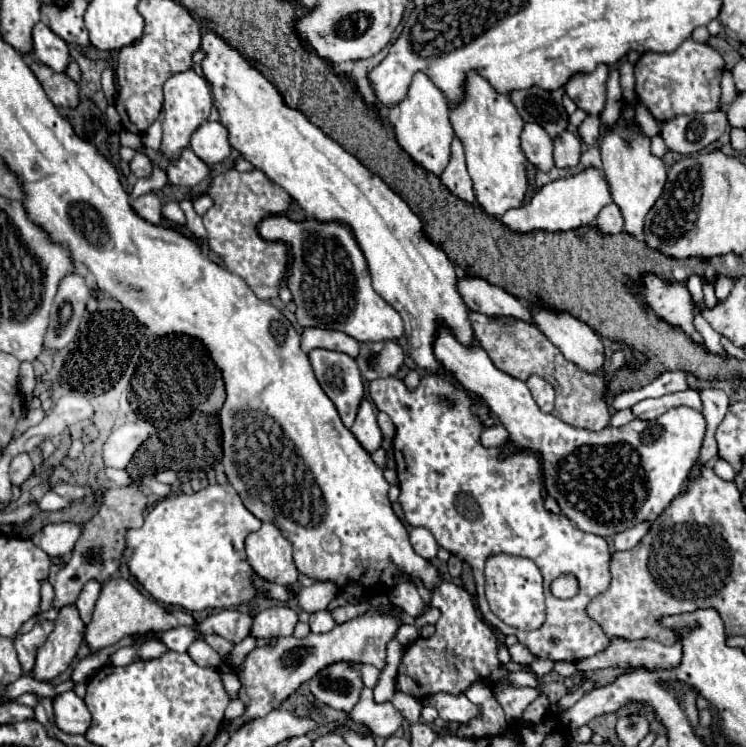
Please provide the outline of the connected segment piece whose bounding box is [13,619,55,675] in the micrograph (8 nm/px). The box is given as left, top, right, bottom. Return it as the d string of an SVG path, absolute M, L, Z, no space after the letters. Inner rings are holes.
M41 619L39 623L35 623L35 627L21 635L21 637L15 637L15 649L17 649L17 657L19 657L19 663L21 663L21 669L25 675L31 673L33 665L35 665L35 653L37 649L47 641L49 633L53 631L55 623L53 621L47 621L47 619Z

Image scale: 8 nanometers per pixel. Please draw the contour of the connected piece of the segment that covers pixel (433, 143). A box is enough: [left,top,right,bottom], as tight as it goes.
[393,73,455,175]

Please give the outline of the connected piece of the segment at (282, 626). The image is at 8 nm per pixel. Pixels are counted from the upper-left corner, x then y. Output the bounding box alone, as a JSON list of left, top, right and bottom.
[251,605,297,639]

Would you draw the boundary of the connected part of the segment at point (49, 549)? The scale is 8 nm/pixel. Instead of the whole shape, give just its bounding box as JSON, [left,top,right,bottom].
[33,523,83,557]

